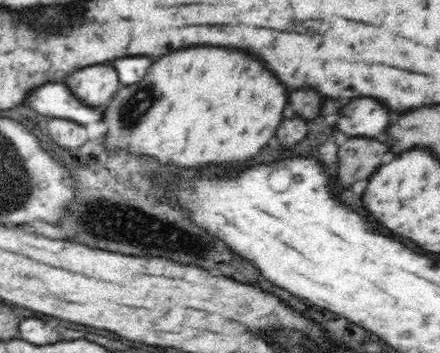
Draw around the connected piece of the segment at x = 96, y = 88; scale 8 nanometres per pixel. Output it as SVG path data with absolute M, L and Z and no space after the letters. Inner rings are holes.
M88 66L84 70L76 70L76 74L70 74L64 82L80 102L92 108L108 104L120 84L112 66Z

